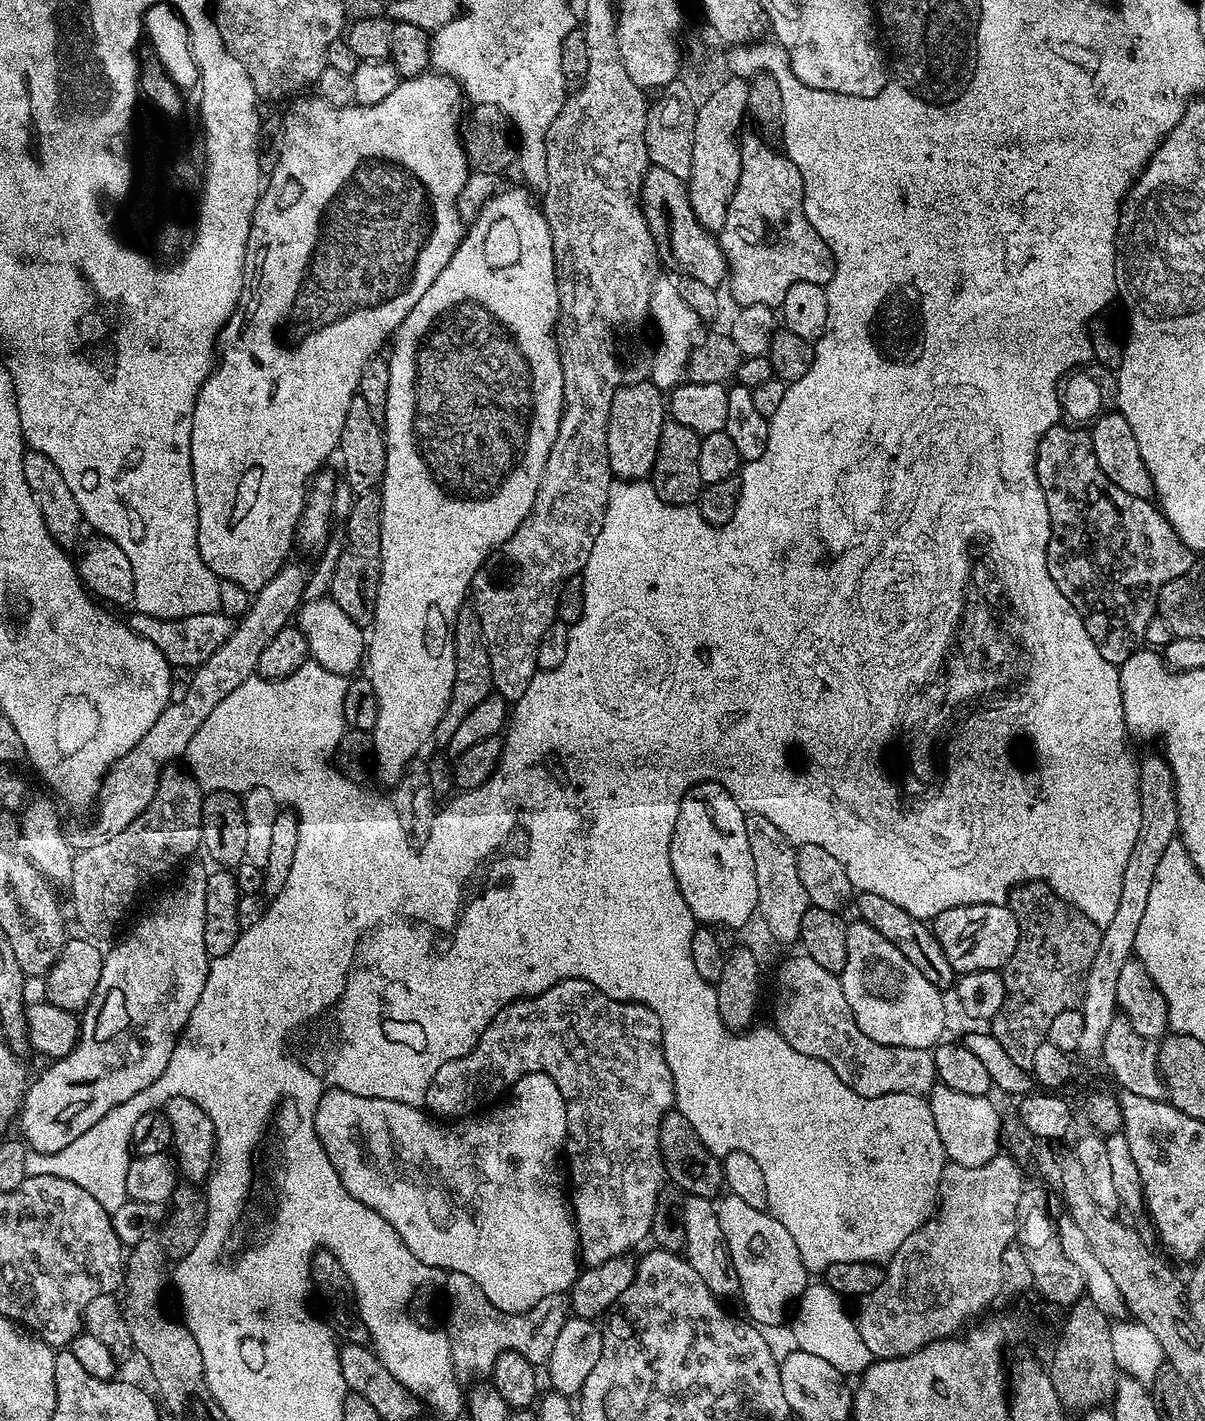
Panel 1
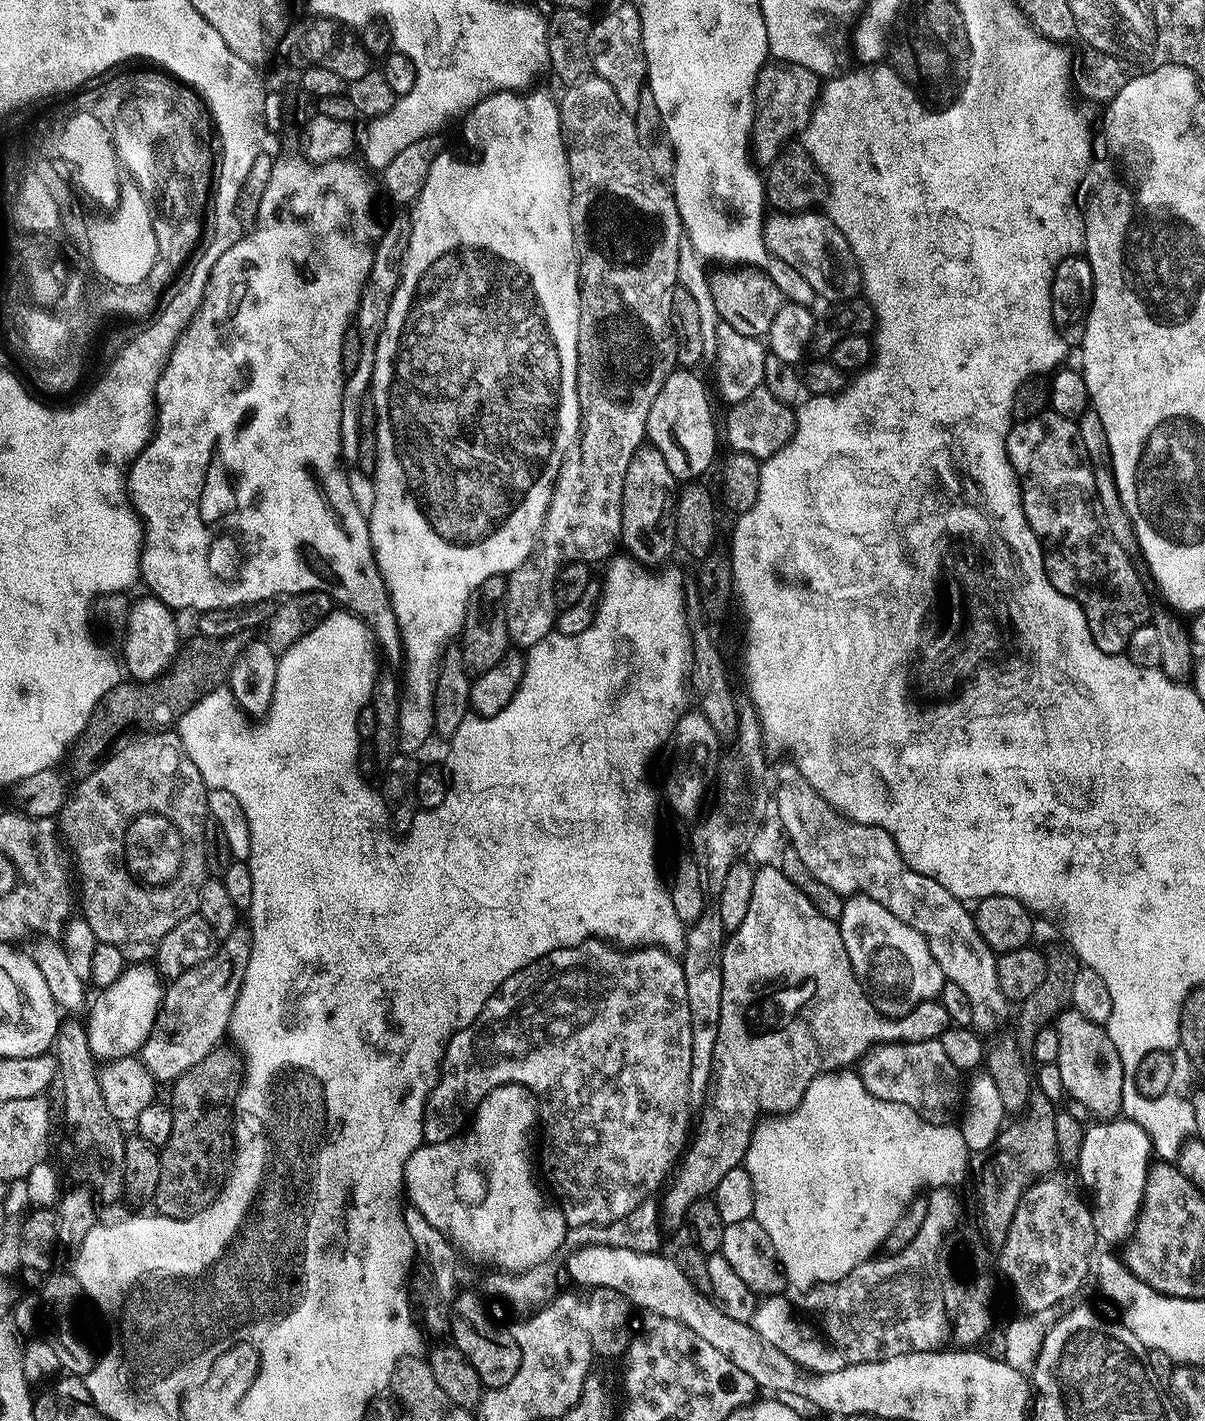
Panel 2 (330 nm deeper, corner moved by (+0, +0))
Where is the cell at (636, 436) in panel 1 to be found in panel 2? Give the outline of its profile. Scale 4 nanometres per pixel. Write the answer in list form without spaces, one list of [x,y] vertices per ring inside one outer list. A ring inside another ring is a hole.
[[[641,446],[626,466],[626,482],[622,482],[622,530],[620,544],[623,551],[645,566],[660,566],[671,554],[676,543],[676,498],[678,481],[670,474],[666,460],[658,449]]]

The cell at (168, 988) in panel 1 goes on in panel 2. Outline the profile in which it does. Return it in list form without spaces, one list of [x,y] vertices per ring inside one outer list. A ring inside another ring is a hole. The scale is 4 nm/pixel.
[[[136,962],[125,967],[118,982],[103,989],[93,1004],[91,1001],[86,1027],[90,1050],[97,1061],[115,1062],[131,1057],[143,1048],[146,1038],[152,1033],[160,1002],[164,999],[165,985],[160,984],[160,979],[161,973],[151,963]]]

